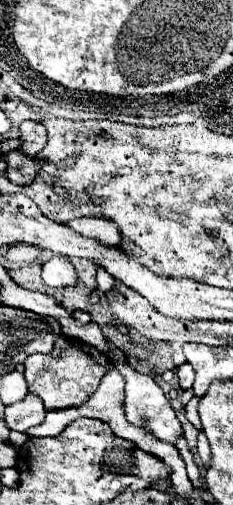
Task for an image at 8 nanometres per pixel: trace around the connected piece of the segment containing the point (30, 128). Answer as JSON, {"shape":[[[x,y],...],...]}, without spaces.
{"shape":[[[26,120],[26,122],[22,122],[20,130],[22,130],[20,140],[24,142],[20,150],[26,152],[28,156],[36,156],[44,148],[44,144],[46,144],[46,136],[48,134],[46,134],[44,124],[36,122],[36,120]]]}

